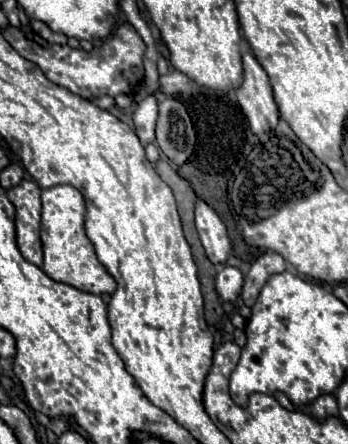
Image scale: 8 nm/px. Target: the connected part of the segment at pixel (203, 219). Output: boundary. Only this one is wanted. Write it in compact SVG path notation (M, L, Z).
M199 200L195 206L195 224L207 258L213 264L225 264L231 254L231 240L227 236L227 228L215 214L215 210L211 210L203 200Z

